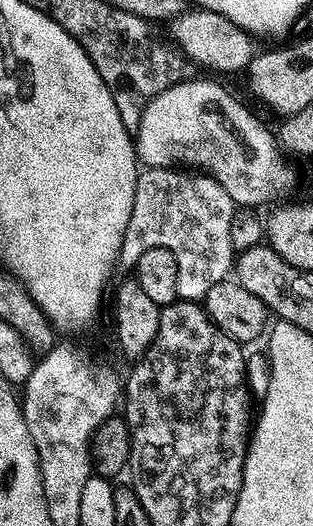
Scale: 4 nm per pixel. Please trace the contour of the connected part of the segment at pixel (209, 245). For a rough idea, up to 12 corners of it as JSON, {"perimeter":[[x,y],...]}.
{"perimeter":[[144,167],[118,271],[177,258],[179,299],[233,268],[237,205],[212,176]]}

